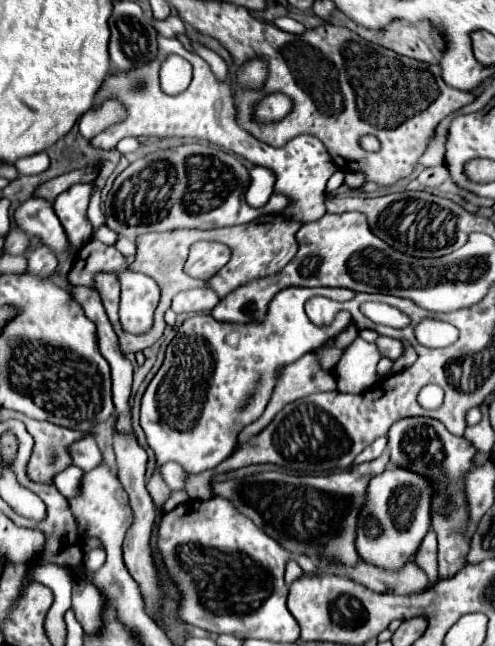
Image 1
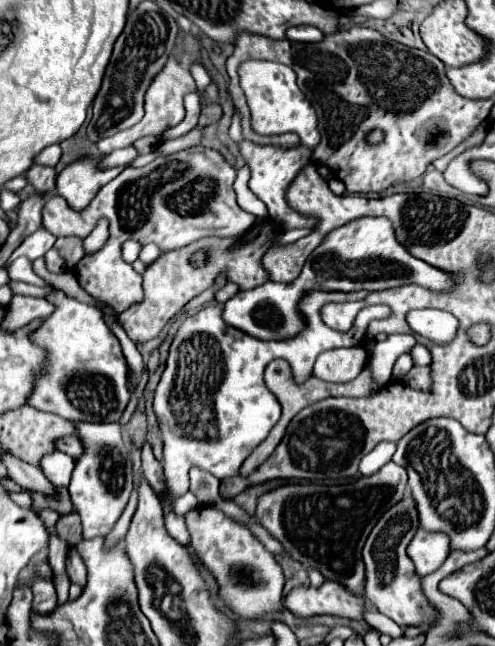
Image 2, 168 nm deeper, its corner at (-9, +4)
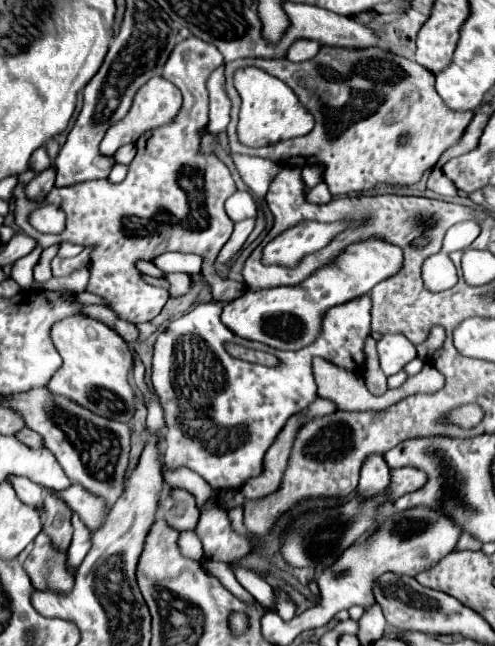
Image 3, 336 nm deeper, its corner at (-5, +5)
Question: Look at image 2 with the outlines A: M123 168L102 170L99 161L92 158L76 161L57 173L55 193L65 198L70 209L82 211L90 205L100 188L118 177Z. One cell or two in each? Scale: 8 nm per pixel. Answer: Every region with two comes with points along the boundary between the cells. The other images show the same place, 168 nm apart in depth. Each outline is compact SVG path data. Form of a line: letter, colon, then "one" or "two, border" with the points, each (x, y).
A: one

